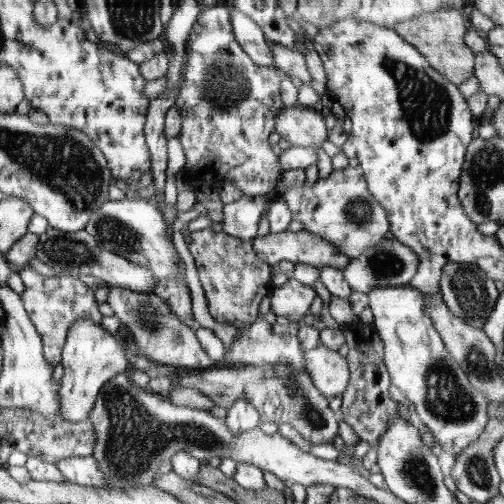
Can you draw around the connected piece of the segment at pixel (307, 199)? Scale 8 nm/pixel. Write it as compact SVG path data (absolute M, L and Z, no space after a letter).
M360 166L334 170L326 180L319 178L314 186L286 190L279 198L284 199L292 219L302 223L304 230L327 240L350 259L377 245L390 230L388 216L368 191Z

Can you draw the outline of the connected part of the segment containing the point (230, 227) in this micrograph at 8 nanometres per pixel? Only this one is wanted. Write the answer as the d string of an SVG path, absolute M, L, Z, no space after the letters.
M242 196L232 204L223 204L222 230L230 236L252 241L257 235L263 213L269 202L262 196Z

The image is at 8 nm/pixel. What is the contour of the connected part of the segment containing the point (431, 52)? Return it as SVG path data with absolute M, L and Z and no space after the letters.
M455 8L440 9L415 16L410 20L395 24L394 30L406 42L413 44L421 52L434 70L455 85L462 84L473 76L475 54L466 46L464 37L468 29L467 10Z

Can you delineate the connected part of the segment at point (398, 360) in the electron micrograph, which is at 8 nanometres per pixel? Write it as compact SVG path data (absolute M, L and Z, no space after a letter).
M410 285L401 287L377 287L368 293L369 307L373 312L375 329L383 342L384 362L391 378L391 384L404 392L404 396L413 402L414 409L422 422L430 429L441 450L460 454L464 447L474 442L483 432L488 419L486 409L489 400L484 393L473 388L469 376L461 369L459 362L452 358L447 346L437 333L429 314L425 311L426 294Z

